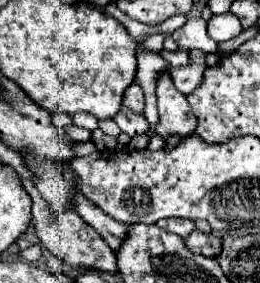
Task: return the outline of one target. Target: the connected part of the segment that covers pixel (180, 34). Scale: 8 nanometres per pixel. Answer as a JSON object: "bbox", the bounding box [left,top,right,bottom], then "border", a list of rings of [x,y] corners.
{"bbox":[174,18,220,54],"border":[[[190,18],[180,30],[174,32],[174,40],[180,44],[182,50],[200,48],[208,54],[220,54],[218,42],[214,42],[206,34],[206,22],[202,18]]]}

